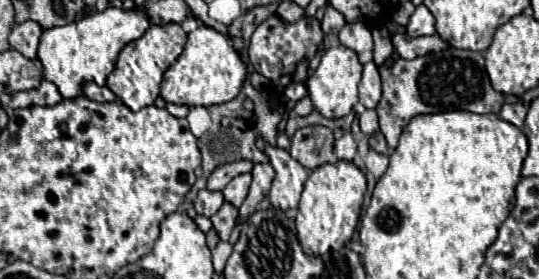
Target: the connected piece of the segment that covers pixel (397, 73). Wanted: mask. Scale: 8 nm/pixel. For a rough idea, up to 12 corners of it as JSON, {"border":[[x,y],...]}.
{"border":[[483,53],[381,67],[389,149],[421,113],[499,113]]}

